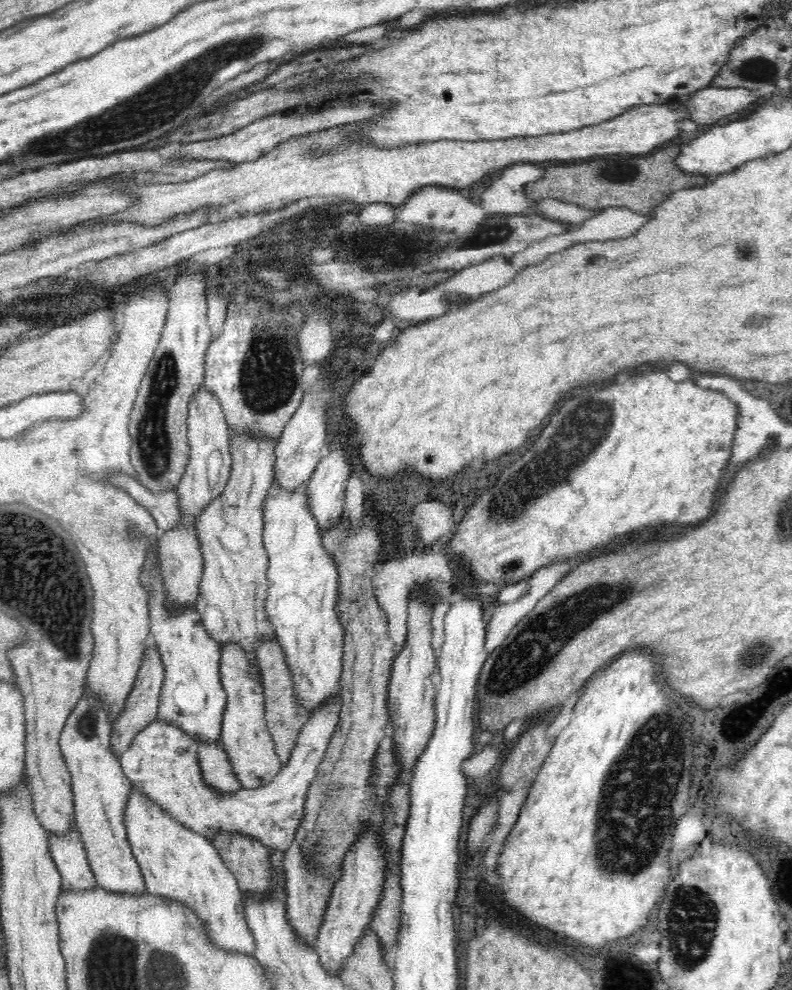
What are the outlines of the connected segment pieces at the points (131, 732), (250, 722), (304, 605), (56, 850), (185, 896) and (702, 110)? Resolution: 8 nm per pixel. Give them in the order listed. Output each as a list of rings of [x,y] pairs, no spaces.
[[[148,645],[143,656],[143,663],[139,666],[140,670],[136,677],[134,688],[130,690],[130,694],[126,700],[126,708],[124,712],[116,718],[116,722],[112,724],[112,734],[110,736],[110,751],[114,755],[120,757],[123,752],[126,752],[135,736],[151,722],[157,718],[159,696],[165,677],[164,665],[161,661],[161,654],[156,646]]]
[[[239,645],[222,646],[220,652],[220,680],[228,695],[220,741],[242,789],[260,788],[269,784],[282,768],[265,719],[265,694],[260,670],[257,663],[249,662],[247,652]]]
[[[272,482],[266,497],[263,509],[263,541],[269,557],[269,586],[265,609],[276,639],[284,651],[285,661],[293,678],[295,698],[303,708],[309,710],[308,714],[313,715],[314,710],[318,710],[324,702],[328,702],[336,694],[341,694],[344,629],[335,608],[340,598],[338,569],[322,546],[323,534],[320,533],[316,519],[308,509],[308,491],[305,488],[306,483],[300,484],[300,488],[296,488],[295,492],[288,493],[279,484]]]
[[[78,828],[65,835],[49,833],[49,853],[62,879],[61,890],[90,890],[96,888],[83,840]]]
[[[133,785],[124,810],[124,826],[147,892],[191,908],[218,948],[254,957],[256,943],[246,924],[240,887],[212,841],[184,828]]]
[[[708,86],[696,90],[686,99],[686,104],[677,104],[686,109],[688,118],[698,124],[712,124],[724,116],[736,114],[750,104],[761,103],[764,99],[752,95],[747,88],[722,88]]]

